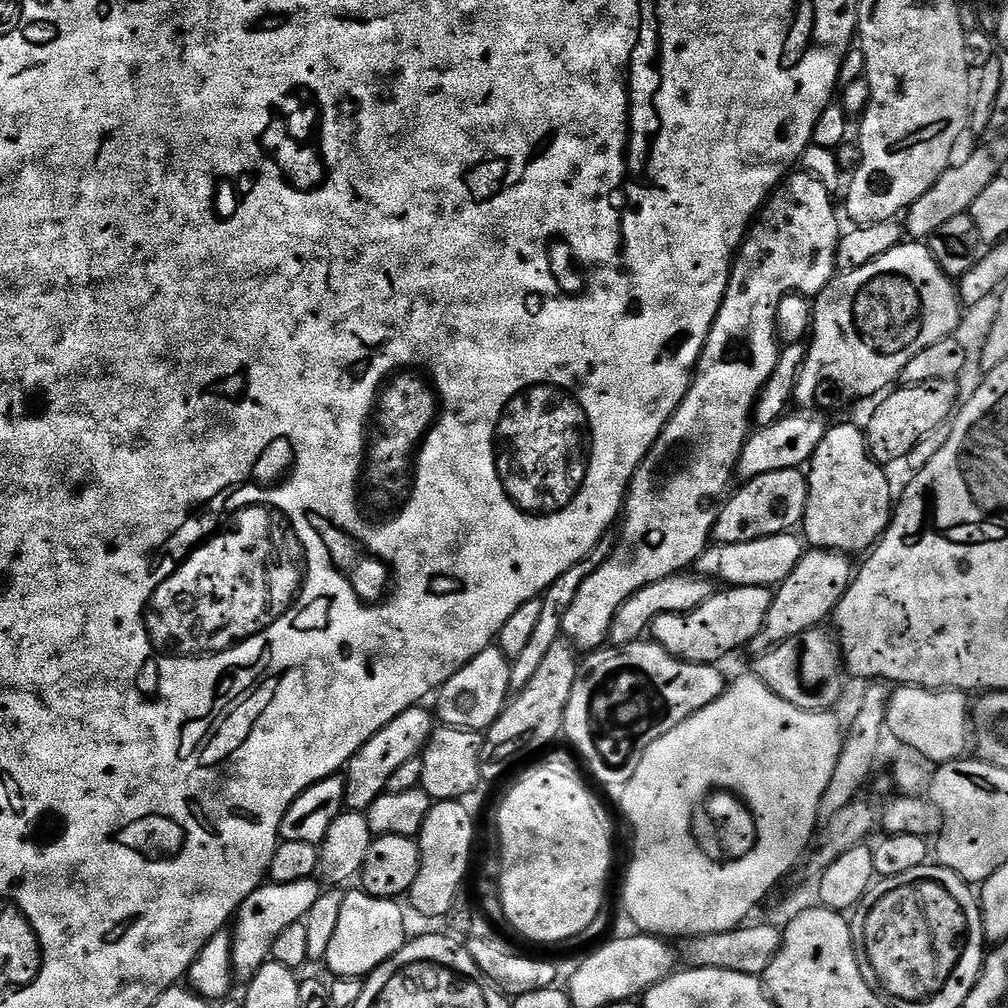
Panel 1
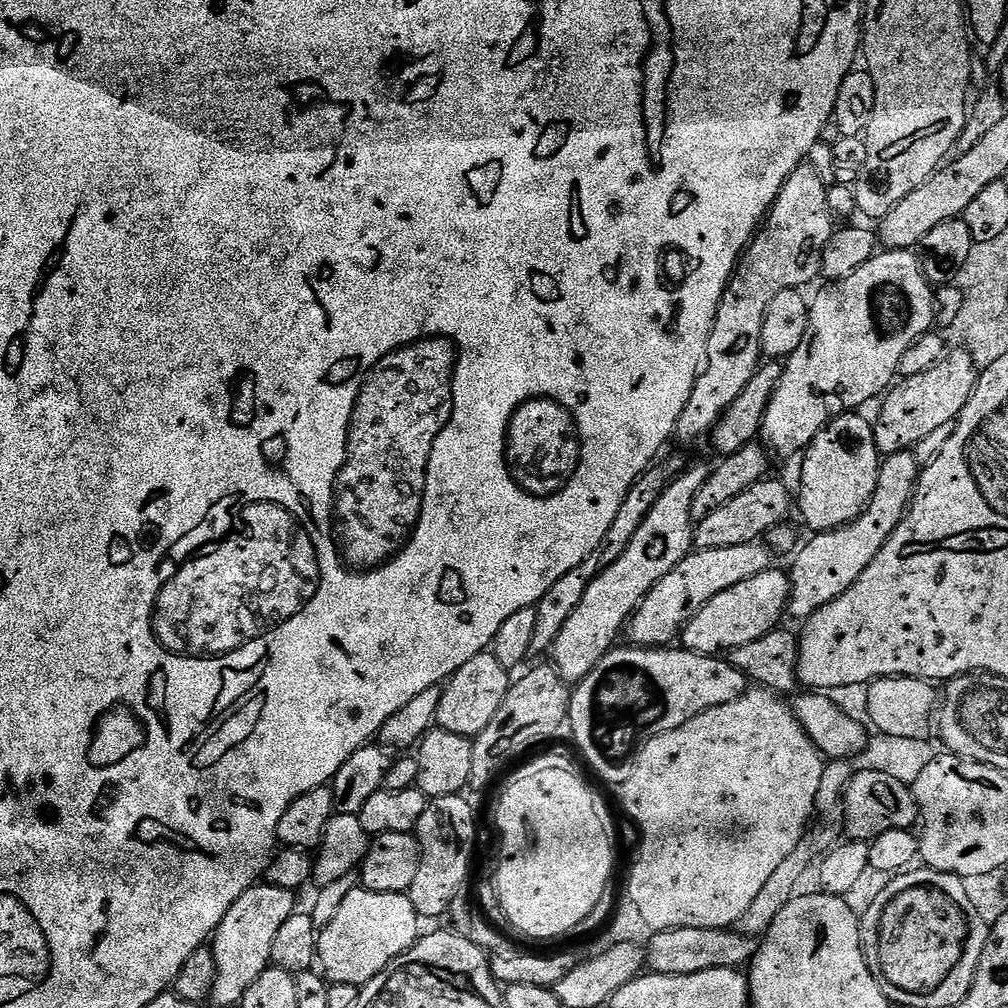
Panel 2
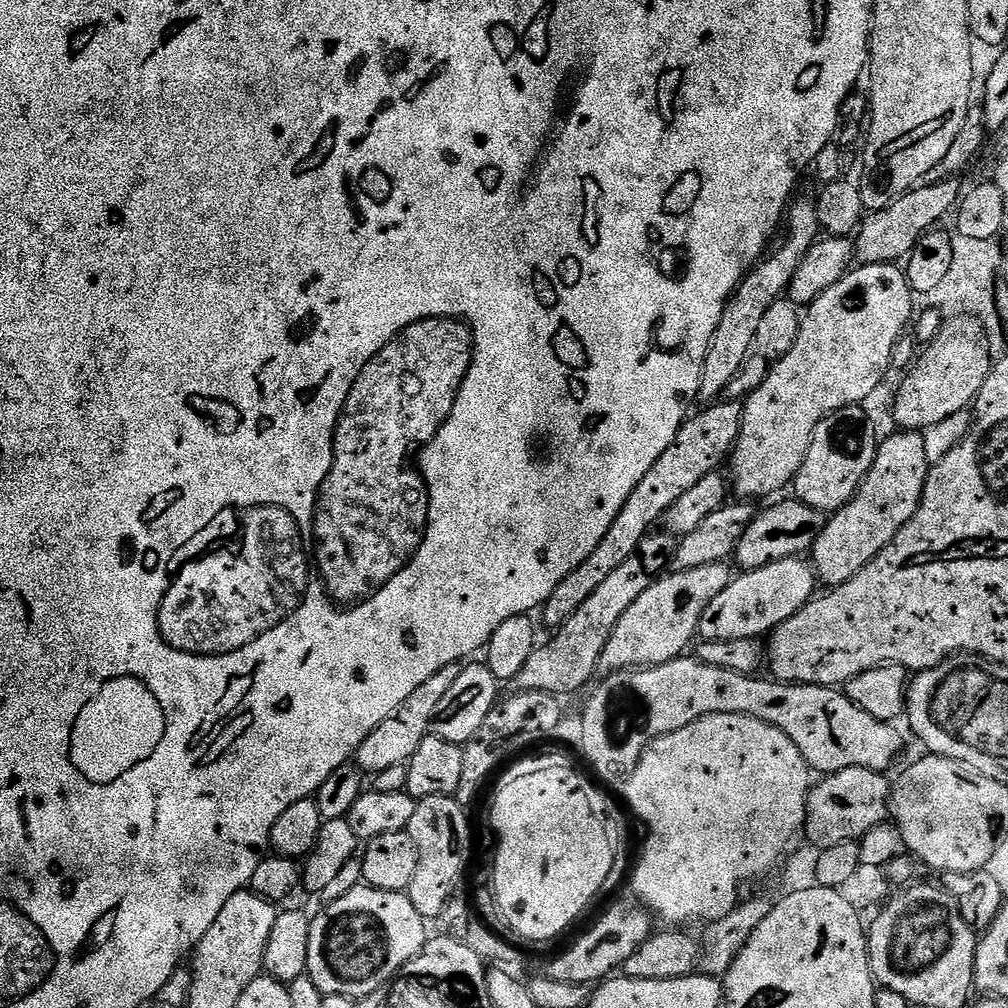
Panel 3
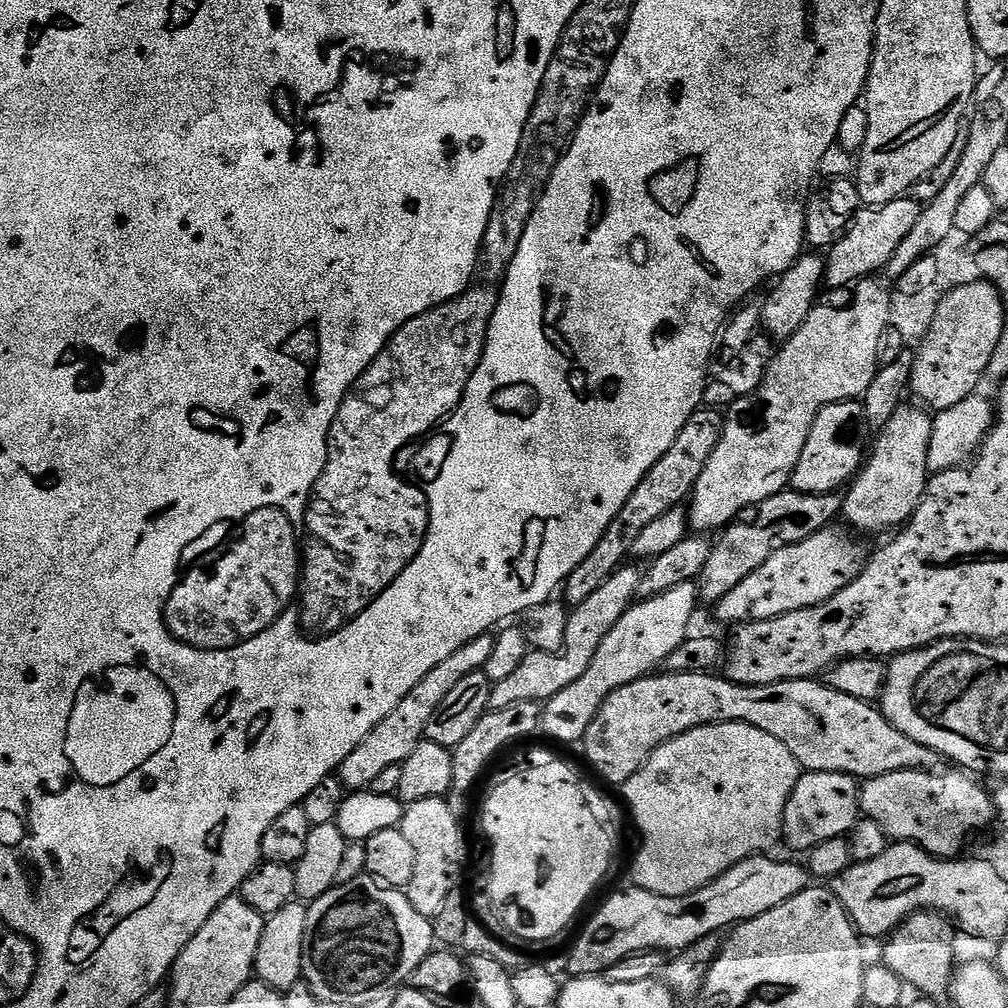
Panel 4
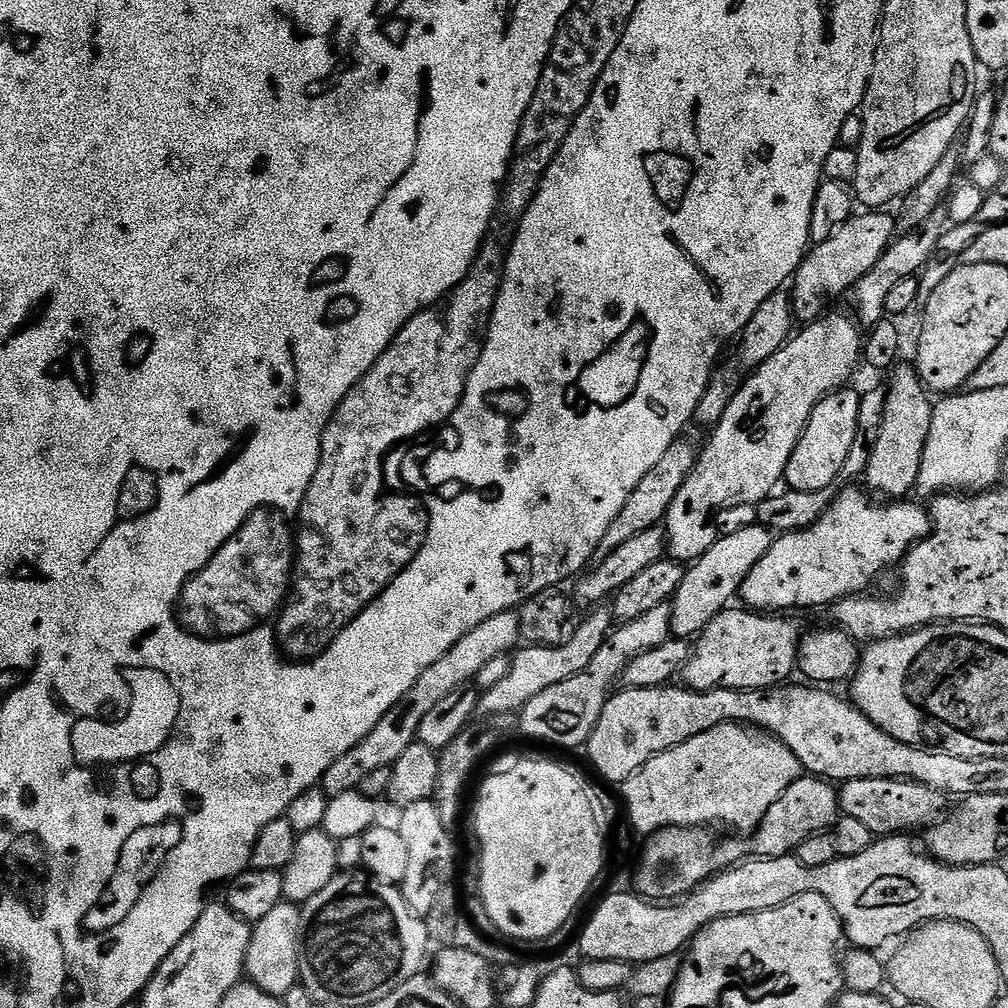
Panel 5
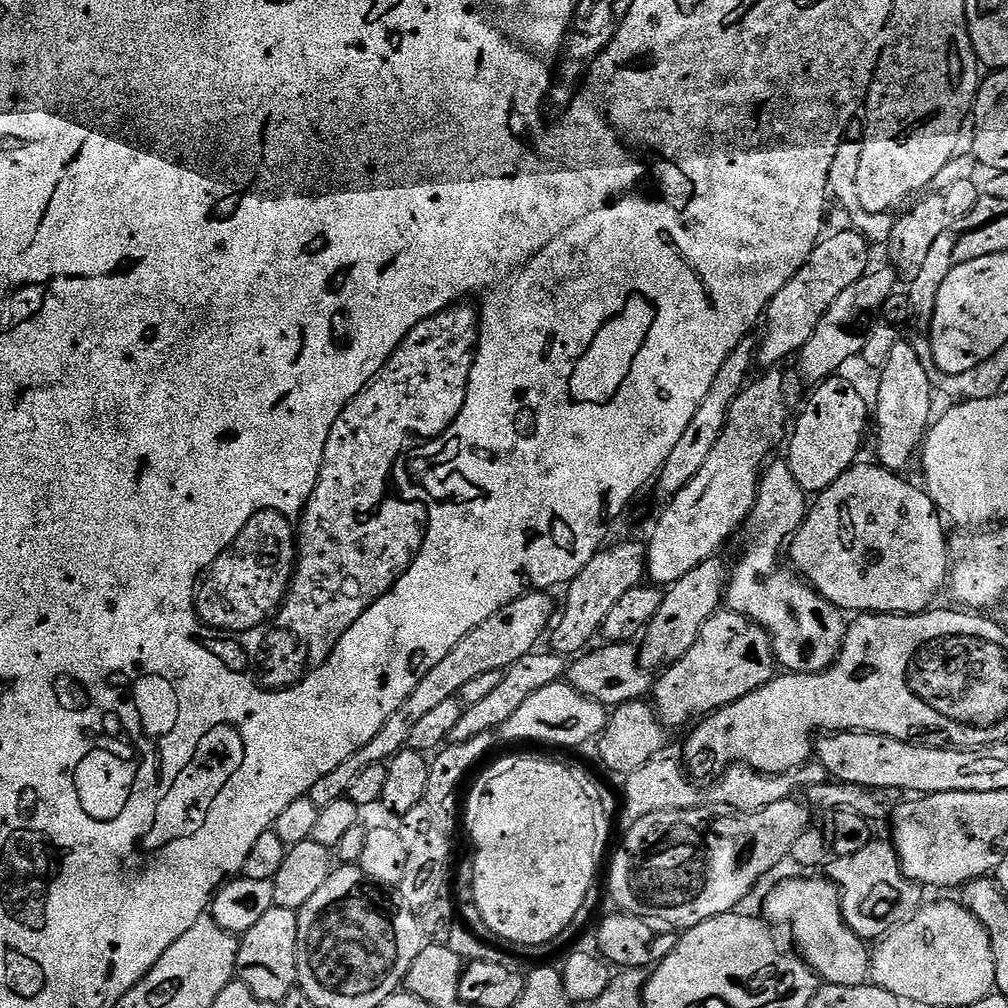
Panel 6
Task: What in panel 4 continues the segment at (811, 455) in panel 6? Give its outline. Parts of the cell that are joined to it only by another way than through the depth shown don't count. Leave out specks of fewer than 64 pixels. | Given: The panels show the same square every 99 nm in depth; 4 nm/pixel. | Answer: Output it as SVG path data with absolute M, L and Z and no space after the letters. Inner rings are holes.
M843 400L837 404L826 406L814 418L810 438L806 438L806 446L802 446L802 458L798 458L798 466L794 466L791 487L795 491L809 492L815 496L820 496L824 492L835 492L843 489L865 463L866 449L870 444L870 436L868 440L868 435L870 435L870 429L863 403L860 400Z

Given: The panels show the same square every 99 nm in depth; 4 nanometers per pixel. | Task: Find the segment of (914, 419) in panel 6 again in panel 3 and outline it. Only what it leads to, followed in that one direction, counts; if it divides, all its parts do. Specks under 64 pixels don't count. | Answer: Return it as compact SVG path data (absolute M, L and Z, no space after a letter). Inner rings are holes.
M896 430L893 433L893 436L888 436L885 440L883 437L879 441L874 462L866 474L866 478L860 483L860 489L854 494L854 498L850 502L846 502L846 506L842 506L825 519L823 530L812 543L810 563L821 585L835 586L854 578L854 574L858 574L858 570L862 570L862 566L866 566L879 552L886 550L886 546L890 546L890 542L894 542L894 538L900 533L902 526L906 526L906 522L910 522L910 518L914 518L914 514L918 510L924 487L928 481L930 467L926 458L924 438L916 430Z

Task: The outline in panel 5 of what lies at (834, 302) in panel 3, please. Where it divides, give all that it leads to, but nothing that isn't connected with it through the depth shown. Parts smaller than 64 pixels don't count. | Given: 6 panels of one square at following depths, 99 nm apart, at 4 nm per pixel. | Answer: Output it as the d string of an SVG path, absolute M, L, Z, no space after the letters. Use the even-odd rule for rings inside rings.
M825 314L819 320L811 321L807 326L795 333L791 340L788 340L782 350L778 350L778 354L774 354L770 358L766 358L766 362L762 362L762 366L758 366L755 372L751 373L745 379L744 385L738 390L738 394L734 394L734 398L730 402L730 406L726 406L726 414L722 414L722 418L711 429L712 437L708 440L708 445L702 448L702 451L696 457L696 465L690 474L690 478L686 478L686 486L682 486L682 490L678 490L678 498L674 498L674 502L670 506L666 517L666 552L673 560L681 562L695 562L702 554L706 554L706 550L710 550L710 546L714 546L714 542L718 538L716 532L716 524L712 519L719 512L724 512L727 508L736 508L739 504L752 504L751 506L759 506L769 499L781 487L784 479L784 471L790 462L790 458L794 454L794 450L798 446L798 442L802 438L802 434L806 430L806 422L810 422L810 414L814 410L814 406L818 406L818 402L822 398L826 398L832 392L838 392L851 381L853 372L857 369L862 360L862 335L861 329L858 327L855 319L844 316L831 316Z

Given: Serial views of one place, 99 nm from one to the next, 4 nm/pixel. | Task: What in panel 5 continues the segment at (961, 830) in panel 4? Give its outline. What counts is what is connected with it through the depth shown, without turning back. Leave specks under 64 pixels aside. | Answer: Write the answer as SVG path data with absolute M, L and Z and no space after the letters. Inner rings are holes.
M846 780L839 785L840 811L850 818L858 818L870 830L873 837L912 834L915 828L927 830L945 815L945 793L913 780Z

